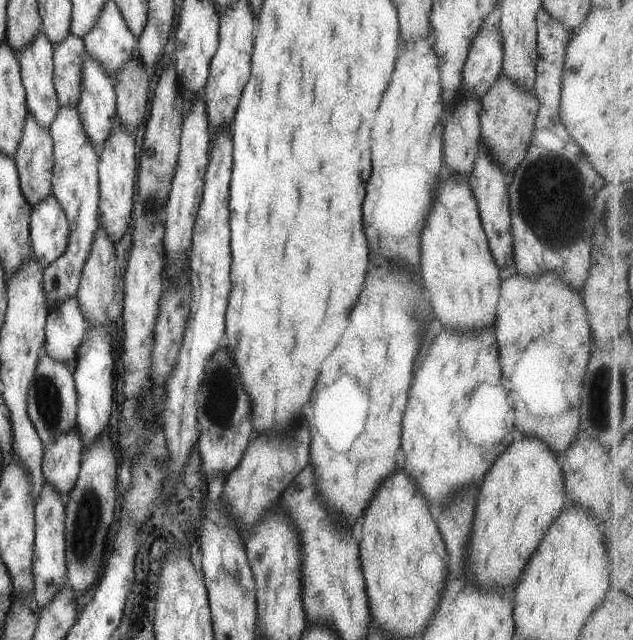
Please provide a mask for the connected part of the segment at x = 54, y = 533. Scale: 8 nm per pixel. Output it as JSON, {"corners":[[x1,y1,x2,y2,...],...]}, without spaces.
{"corners":[[44,481,42,492,35,502,35,545,33,550,34,598,41,609,62,590,66,584,66,539,65,539,65,499,54,492,54,488]]}

